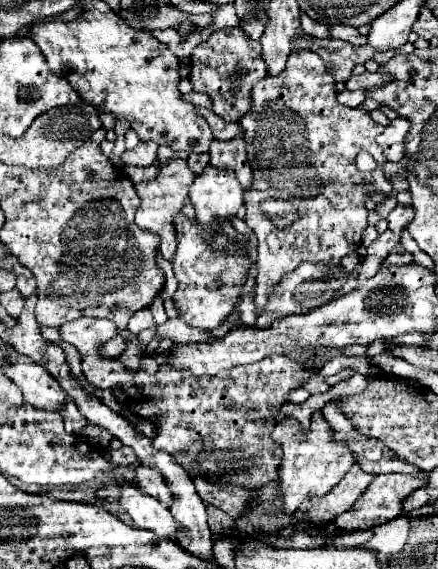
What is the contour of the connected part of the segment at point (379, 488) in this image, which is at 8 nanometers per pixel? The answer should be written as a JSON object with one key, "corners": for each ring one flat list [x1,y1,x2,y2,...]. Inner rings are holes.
{"corners":[[382,474,376,476,374,482,368,486,368,490,358,498,358,502,354,502,354,506,342,514,338,514,338,518,334,520,336,530,342,532,354,532,354,530,368,530,380,524,386,524,388,520,396,518,402,512,402,500,414,492,420,486,420,480,414,476,406,476,406,474]]}

